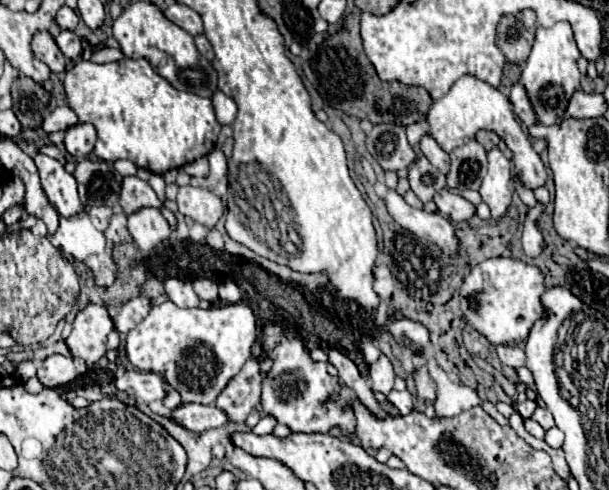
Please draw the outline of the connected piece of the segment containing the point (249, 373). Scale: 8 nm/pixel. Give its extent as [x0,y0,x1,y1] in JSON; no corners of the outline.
[216,359,262,423]

